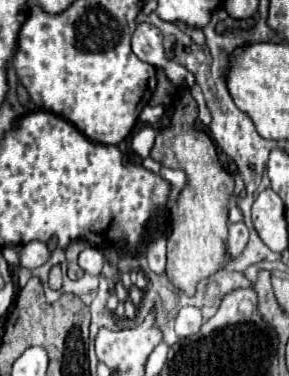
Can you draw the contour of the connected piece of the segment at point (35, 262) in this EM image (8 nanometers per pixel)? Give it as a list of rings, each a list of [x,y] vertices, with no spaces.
[[[29,242],[23,246],[23,252],[21,252],[21,266],[23,268],[39,268],[43,266],[47,260],[49,260],[51,252],[47,248],[45,242]]]

